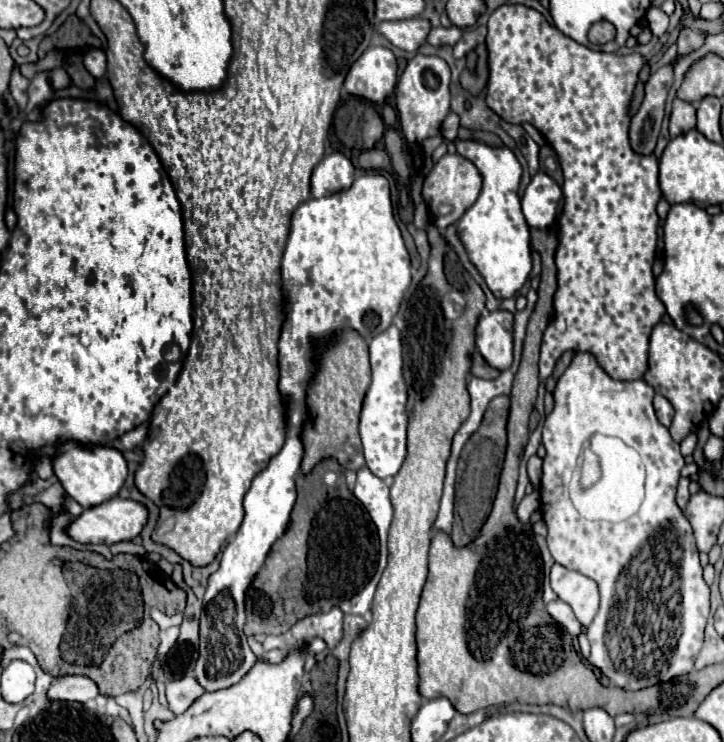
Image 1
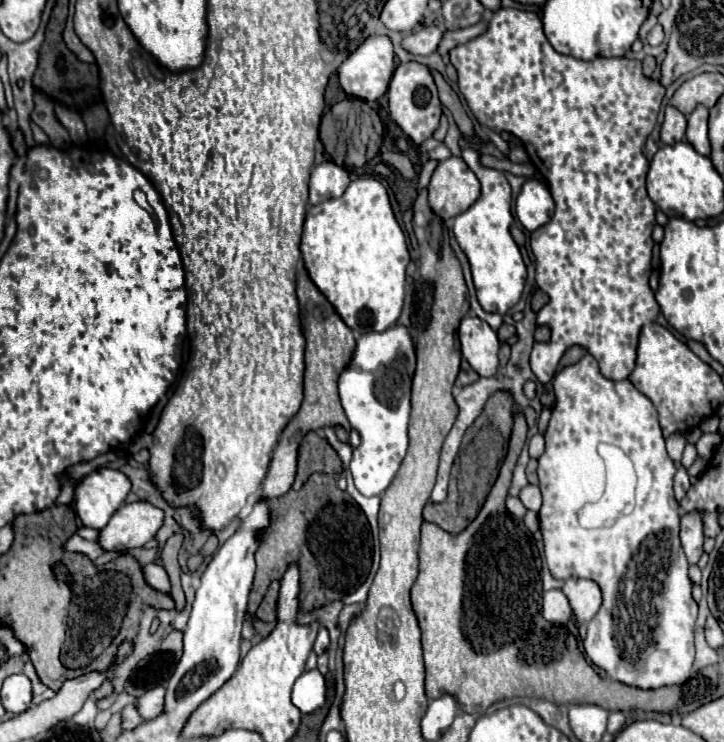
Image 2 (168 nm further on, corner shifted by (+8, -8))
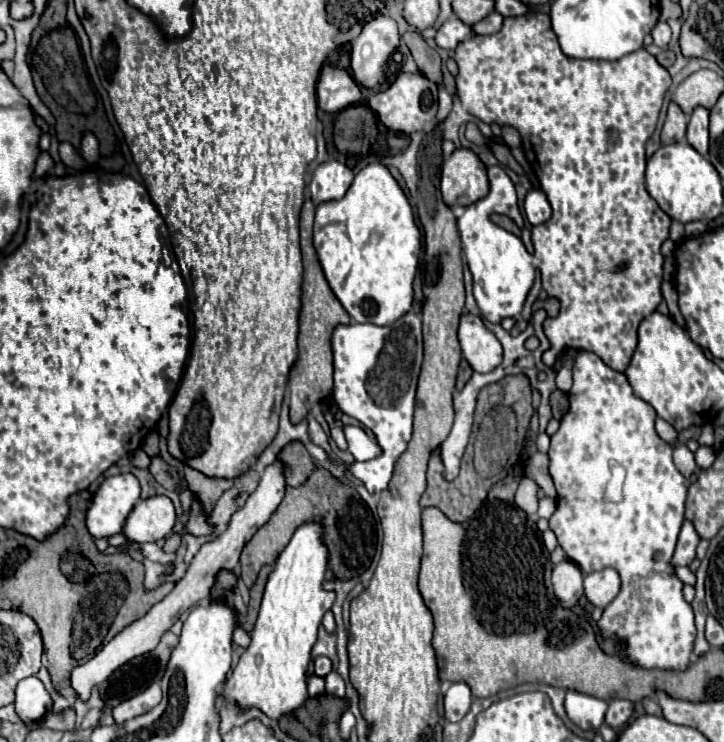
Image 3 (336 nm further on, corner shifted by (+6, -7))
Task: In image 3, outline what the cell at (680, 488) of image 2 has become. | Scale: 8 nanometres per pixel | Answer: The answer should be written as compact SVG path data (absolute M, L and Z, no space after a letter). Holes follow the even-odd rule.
M677 445L677 447L673 449L673 461L675 461L675 467L679 469L679 473L681 473L683 477L691 477L691 473L697 471L693 453L691 453L685 445Z

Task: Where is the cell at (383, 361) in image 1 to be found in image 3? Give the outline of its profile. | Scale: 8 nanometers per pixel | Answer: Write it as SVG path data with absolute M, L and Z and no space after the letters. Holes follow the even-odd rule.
M409 311L387 327L371 323L339 325L331 343L335 355L333 397L337 407L369 429L381 447L381 455L377 459L365 463L355 461L349 465L349 471L353 477L363 481L369 493L379 495L389 485L395 461L407 449L411 439L415 387L423 359L421 319Z

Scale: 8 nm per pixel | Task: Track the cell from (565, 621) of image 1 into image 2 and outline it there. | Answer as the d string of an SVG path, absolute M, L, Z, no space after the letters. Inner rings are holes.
M553 588L543 594L543 616L545 620L555 624L567 624L567 620L571 618L571 606L563 590Z

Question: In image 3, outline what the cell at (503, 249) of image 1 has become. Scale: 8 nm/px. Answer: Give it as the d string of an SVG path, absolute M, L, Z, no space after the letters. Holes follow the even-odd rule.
M489 167L487 177L489 177L489 187L491 187L487 197L469 205L465 213L457 219L457 227L463 241L463 253L473 275L475 301L481 313L485 315L485 319L489 319L491 323L501 323L501 319L517 317L521 313L525 297L535 281L537 259L527 253L519 237L507 233L505 229L497 227L489 219L489 215L501 213L501 215L511 217L517 225L523 225L523 217L517 207L517 193L507 173L501 167Z

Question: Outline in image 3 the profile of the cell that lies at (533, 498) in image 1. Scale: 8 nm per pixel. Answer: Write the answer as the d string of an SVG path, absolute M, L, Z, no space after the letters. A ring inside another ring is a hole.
M523 477L519 483L519 489L515 493L515 503L521 507L527 515L533 515L537 511L537 483Z

